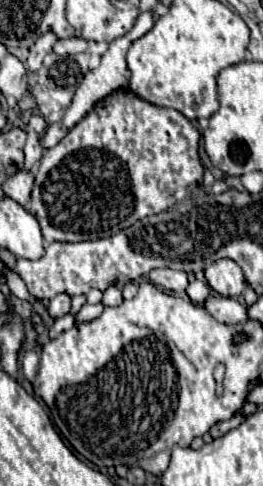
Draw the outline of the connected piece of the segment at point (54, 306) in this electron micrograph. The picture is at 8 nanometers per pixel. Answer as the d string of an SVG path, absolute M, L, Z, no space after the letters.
M60 293L60 295L56 295L50 303L48 303L48 311L50 311L50 315L56 319L56 317L64 317L64 315L68 315L70 313L70 295L68 293Z

